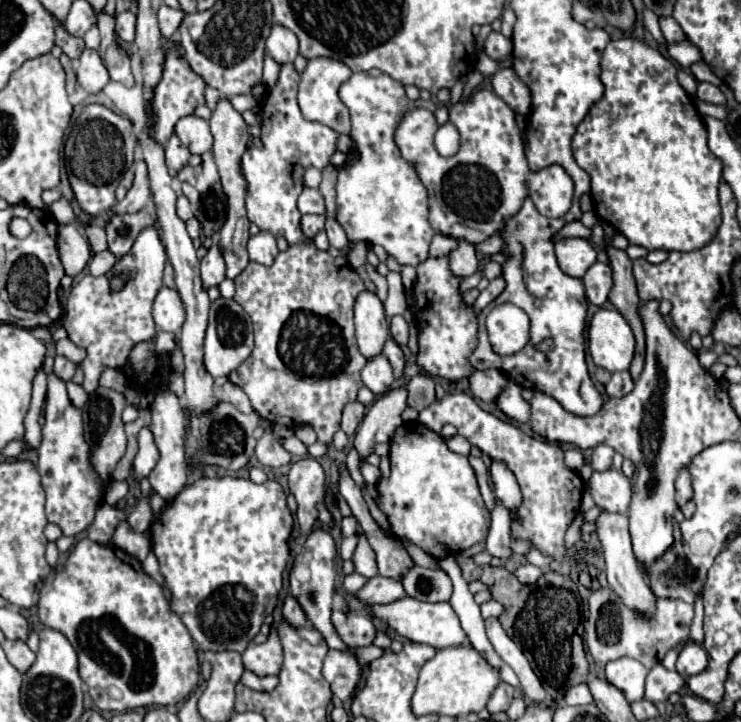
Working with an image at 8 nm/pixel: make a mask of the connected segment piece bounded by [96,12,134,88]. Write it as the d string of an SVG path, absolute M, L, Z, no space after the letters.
M100 12L98 20L96 20L96 26L100 30L98 54L100 54L102 62L104 62L104 66L108 68L110 80L132 88L134 86L134 76L132 76L132 70L130 70L130 58L116 42L114 18L104 14L104 12Z

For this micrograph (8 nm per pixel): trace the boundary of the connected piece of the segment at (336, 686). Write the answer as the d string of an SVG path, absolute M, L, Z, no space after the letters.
M328 650L322 666L322 674L328 680L334 696L340 700L350 700L352 690L356 690L362 674L362 666L356 662L352 654Z

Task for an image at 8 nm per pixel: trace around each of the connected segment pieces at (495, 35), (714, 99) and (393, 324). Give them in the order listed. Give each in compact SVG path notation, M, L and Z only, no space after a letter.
M490 32L490 36L484 42L484 52L492 60L502 60L512 54L512 42L506 36L502 36L500 32Z
M700 82L696 96L698 96L700 100L704 100L704 102L712 102L712 104L724 106L724 94L720 92L718 86L714 86L714 84L710 84L710 82Z
M394 316L390 320L390 336L400 344L404 346L408 342L408 324L402 316Z

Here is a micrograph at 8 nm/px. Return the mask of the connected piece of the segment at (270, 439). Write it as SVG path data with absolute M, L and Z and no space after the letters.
M266 430L260 438L260 442L256 444L256 458L260 460L262 466L278 468L278 466L288 464L292 456L282 448L280 440L276 440L276 434Z

